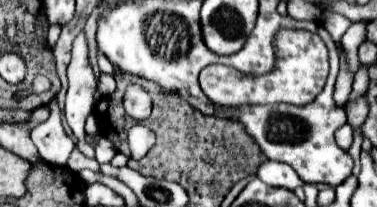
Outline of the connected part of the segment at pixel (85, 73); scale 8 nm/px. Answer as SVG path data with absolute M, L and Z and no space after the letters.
M80 34L74 40L74 50L72 50L72 62L68 66L68 94L66 94L66 108L64 108L64 116L68 126L72 128L74 136L78 138L78 148L82 150L82 154L86 154L88 158L94 158L94 148L86 144L84 136L84 122L88 118L88 114L94 110L94 88L96 88L96 80L88 62L88 46L86 46L86 38L84 34Z

